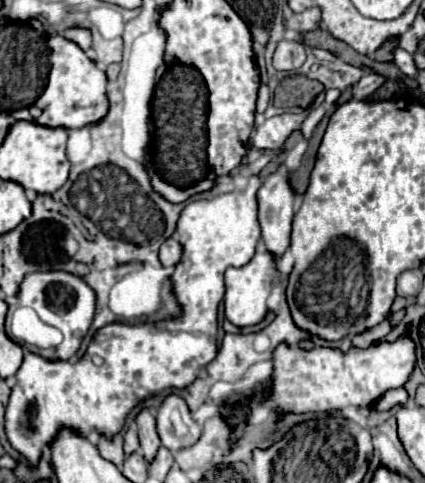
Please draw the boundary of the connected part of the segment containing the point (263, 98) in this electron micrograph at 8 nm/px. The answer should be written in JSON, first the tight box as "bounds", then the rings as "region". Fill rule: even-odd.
{"bounds":[256,82,270,113],"region":[[[262,82],[260,83],[260,85],[264,85],[264,86],[260,86],[258,90],[258,98],[256,101],[257,113],[263,113],[266,110],[268,103],[270,101],[270,91],[268,86],[265,86],[266,84]]]}

